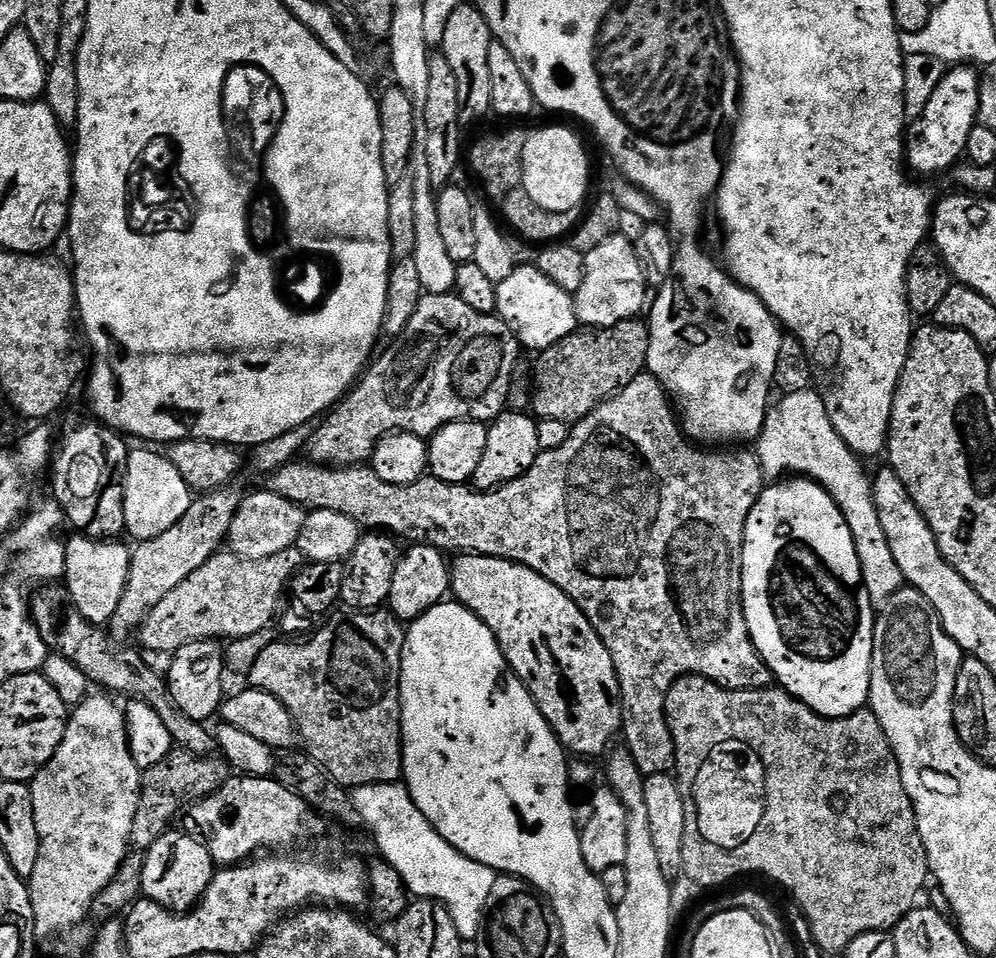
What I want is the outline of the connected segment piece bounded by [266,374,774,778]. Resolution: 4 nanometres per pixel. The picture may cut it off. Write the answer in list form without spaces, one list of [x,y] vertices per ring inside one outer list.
[[[641,374],[635,376],[621,392],[616,393],[611,400],[604,404],[599,404],[592,413],[586,418],[576,421],[571,425],[568,433],[568,440],[558,448],[558,450],[550,450],[549,452],[541,451],[540,456],[534,462],[534,466],[522,478],[512,480],[508,484],[502,484],[498,488],[491,490],[477,490],[475,487],[468,484],[447,484],[438,479],[438,477],[431,474],[426,474],[418,482],[414,482],[410,486],[394,486],[390,482],[382,482],[382,478],[378,478],[378,474],[371,466],[357,466],[354,468],[333,468],[326,464],[314,464],[311,462],[293,462],[287,464],[284,468],[279,468],[277,472],[272,473],[267,477],[267,487],[282,498],[286,498],[290,502],[294,502],[298,507],[307,510],[308,512],[317,512],[318,510],[334,510],[334,514],[346,514],[346,518],[350,518],[356,524],[360,525],[364,530],[383,530],[385,533],[391,534],[393,537],[401,538],[405,536],[406,539],[412,540],[408,542],[415,542],[416,544],[431,544],[433,548],[441,550],[449,550],[448,548],[457,548],[455,551],[460,554],[471,554],[473,556],[493,556],[494,558],[502,558],[503,560],[512,560],[516,564],[526,566],[530,570],[534,570],[538,574],[542,574],[542,578],[546,578],[550,582],[554,582],[554,586],[558,586],[558,590],[562,590],[569,596],[574,603],[582,610],[582,614],[586,614],[586,618],[594,626],[594,630],[602,638],[602,642],[606,646],[606,650],[610,650],[610,658],[614,658],[614,666],[618,674],[618,682],[620,683],[620,698],[622,701],[622,736],[628,739],[626,750],[634,758],[634,762],[638,766],[638,770],[645,778],[653,776],[654,774],[662,774],[663,772],[671,773],[676,763],[676,743],[672,737],[672,731],[668,725],[668,691],[681,680],[683,676],[705,676],[707,680],[714,681],[715,684],[721,684],[724,688],[730,690],[750,690],[751,688],[766,688],[773,683],[774,677],[772,671],[768,669],[768,664],[761,658],[760,652],[756,649],[756,643],[752,641],[752,635],[748,629],[746,622],[746,614],[744,613],[744,601],[746,599],[746,590],[742,586],[742,550],[744,549],[744,531],[746,530],[746,522],[750,518],[750,510],[754,510],[754,506],[760,501],[760,495],[763,494],[766,487],[766,477],[764,474],[764,467],[760,465],[759,455],[755,451],[744,452],[748,450],[705,450],[703,447],[697,446],[686,435],[681,421],[678,419],[677,413],[674,411],[673,401],[670,399],[663,386],[656,381],[655,376],[651,374]]]

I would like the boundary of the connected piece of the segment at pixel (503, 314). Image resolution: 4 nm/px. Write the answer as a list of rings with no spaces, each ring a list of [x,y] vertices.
[[[521,263],[512,271],[510,278],[496,285],[495,315],[510,326],[510,330],[525,349],[543,350],[562,342],[577,331],[576,304],[573,293],[554,286],[531,263]]]

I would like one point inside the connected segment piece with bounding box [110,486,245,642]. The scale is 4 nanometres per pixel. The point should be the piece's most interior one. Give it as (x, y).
(159, 565)

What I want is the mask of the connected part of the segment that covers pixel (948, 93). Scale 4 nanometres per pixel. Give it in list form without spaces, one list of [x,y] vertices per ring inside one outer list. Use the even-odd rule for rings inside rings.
[[[956,66],[945,71],[943,78],[938,82],[937,89],[934,90],[933,97],[927,103],[921,116],[911,121],[906,132],[906,164],[915,175],[936,176],[939,172],[944,172],[947,168],[955,169],[961,163],[962,157],[967,153],[967,140],[971,131],[978,125],[980,115],[980,76],[977,69],[972,66]]]

